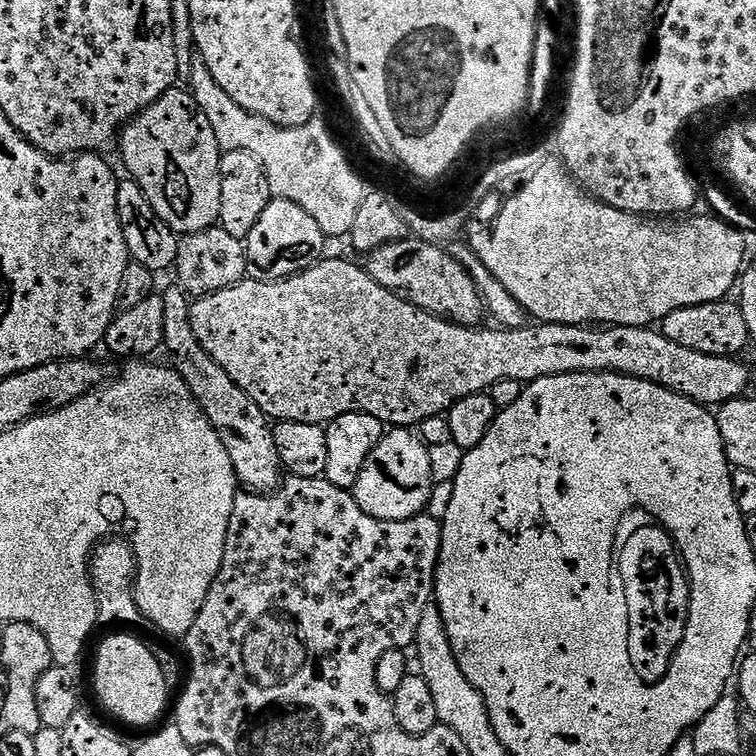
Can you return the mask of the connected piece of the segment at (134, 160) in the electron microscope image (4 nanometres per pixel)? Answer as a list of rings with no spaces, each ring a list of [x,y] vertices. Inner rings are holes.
[[[173,86],[164,92],[157,100],[153,101],[148,107],[141,109],[130,120],[123,125],[122,131],[118,136],[118,144],[120,140],[120,156],[124,159],[124,164],[128,167],[127,175],[135,180],[136,185],[146,194],[146,198],[150,202],[150,206],[158,214],[158,218],[162,218],[162,222],[166,222],[171,226],[173,233],[187,234],[189,232],[202,232],[205,228],[213,227],[220,219],[220,198],[222,196],[222,184],[220,182],[220,153],[221,149],[214,132],[210,128],[210,122],[206,120],[205,114],[195,104],[195,98],[188,90],[179,92],[179,87]]]

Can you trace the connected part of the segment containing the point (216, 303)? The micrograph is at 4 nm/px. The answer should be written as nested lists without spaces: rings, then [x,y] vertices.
[[[321,259],[287,278],[267,278],[268,280],[241,278],[235,284],[228,285],[227,288],[217,288],[214,292],[193,299],[188,310],[190,326],[194,330],[198,342],[206,350],[206,354],[210,354],[210,358],[214,358],[214,362],[218,362],[218,366],[222,366],[222,370],[226,370],[226,374],[230,374],[230,378],[234,378],[234,382],[238,382],[238,386],[242,386],[242,390],[246,390],[246,394],[264,411],[265,416],[276,422],[298,420],[323,425],[325,422],[331,422],[341,412],[369,412],[377,416],[381,422],[387,422],[392,426],[412,426],[412,423],[415,425],[417,422],[423,422],[430,416],[447,413],[457,400],[461,400],[463,396],[483,393],[487,389],[484,387],[487,384],[494,383],[495,380],[531,382],[540,376],[556,376],[559,372],[618,372],[626,376],[637,376],[640,380],[651,380],[654,384],[661,384],[663,388],[671,388],[672,391],[705,406],[719,406],[728,400],[743,397],[747,393],[744,391],[748,388],[748,368],[740,361],[740,358],[711,356],[705,352],[690,350],[686,346],[666,338],[663,331],[653,330],[651,327],[581,326],[579,324],[546,324],[543,322],[537,323],[535,325],[537,328],[532,328],[532,326],[522,328],[465,326],[443,316],[425,312],[424,309],[408,303],[403,296],[398,296],[395,292],[386,290],[378,282],[374,282],[374,278],[368,275],[360,264],[351,264],[348,260],[323,260]]]

